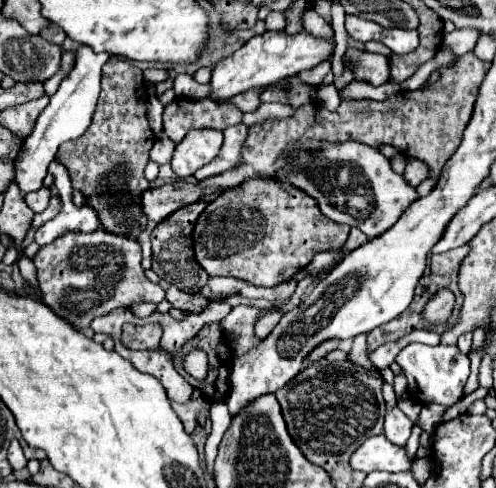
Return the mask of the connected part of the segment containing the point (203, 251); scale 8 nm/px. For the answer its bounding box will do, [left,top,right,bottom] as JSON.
[192,179,348,287]

